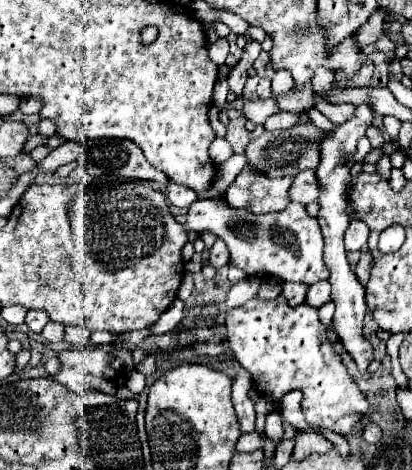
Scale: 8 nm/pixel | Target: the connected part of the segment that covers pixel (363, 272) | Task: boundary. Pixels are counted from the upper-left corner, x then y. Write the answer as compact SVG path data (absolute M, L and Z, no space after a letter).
M366 252L366 254L362 254L362 256L360 256L360 260L358 260L358 264L356 264L356 270L354 270L362 286L366 286L366 284L368 284L370 268L372 268L372 256L370 256L370 252Z

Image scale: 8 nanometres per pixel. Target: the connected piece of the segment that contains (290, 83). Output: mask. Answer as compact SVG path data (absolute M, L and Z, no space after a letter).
M278 70L278 72L274 74L274 78L272 78L272 90L274 90L276 94L284 94L284 92L288 92L290 88L294 88L294 80L292 80L290 72L288 72L288 70Z

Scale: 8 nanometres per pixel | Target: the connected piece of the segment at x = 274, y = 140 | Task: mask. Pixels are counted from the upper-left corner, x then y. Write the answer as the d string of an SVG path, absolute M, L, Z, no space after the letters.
M312 120L308 122L298 122L288 130L274 130L274 132L264 132L260 138L252 140L246 146L246 158L248 164L260 172L266 172L270 178L274 176L296 176L302 170L316 170L320 164L320 144L326 132L316 128Z

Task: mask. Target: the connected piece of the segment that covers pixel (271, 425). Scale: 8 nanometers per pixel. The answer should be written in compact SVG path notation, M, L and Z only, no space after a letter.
M278 410L266 414L266 436L272 438L278 444L280 438L282 438L282 432L284 432L284 428L282 428L282 414Z

